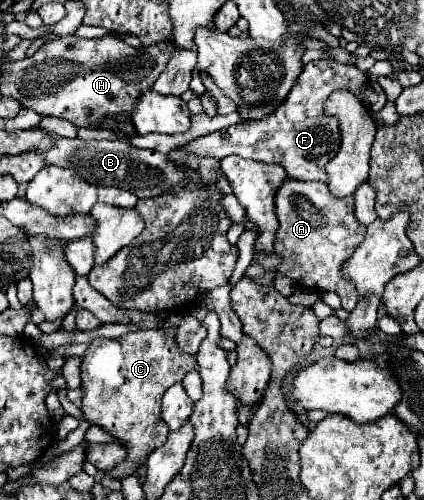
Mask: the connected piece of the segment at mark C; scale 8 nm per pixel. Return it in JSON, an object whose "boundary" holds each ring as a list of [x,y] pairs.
{"boundary":[[[165,321],[163,328],[137,330],[113,340],[93,340],[81,362],[83,378],[83,414],[87,420],[113,434],[127,450],[127,458],[115,466],[109,476],[123,480],[145,466],[147,456],[163,446],[169,428],[161,418],[161,396],[165,390],[181,382],[183,376],[195,370],[195,356],[181,354],[175,344],[175,328]]]}

